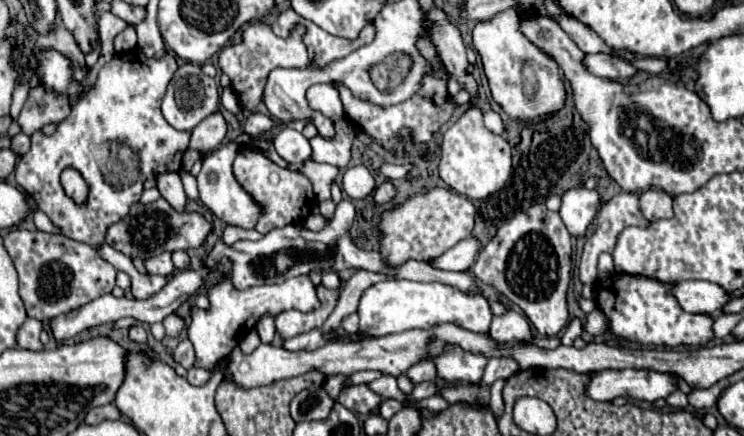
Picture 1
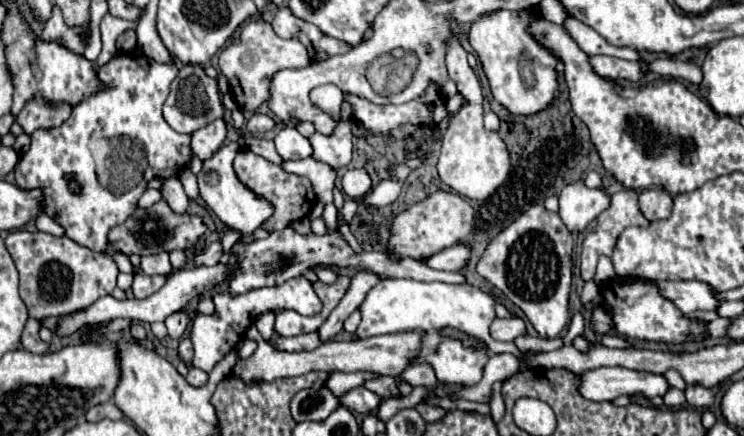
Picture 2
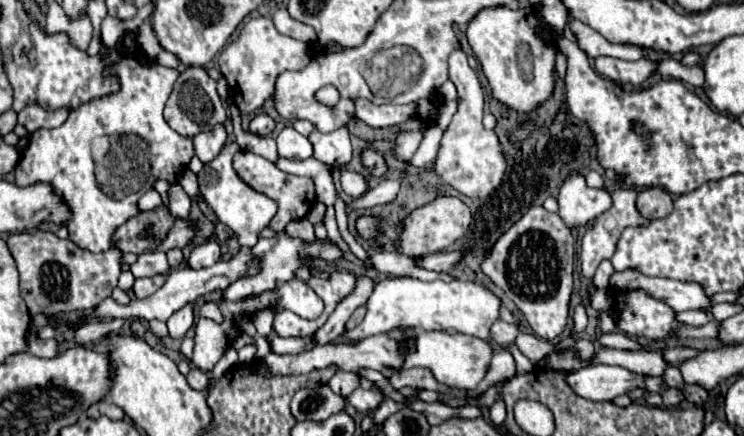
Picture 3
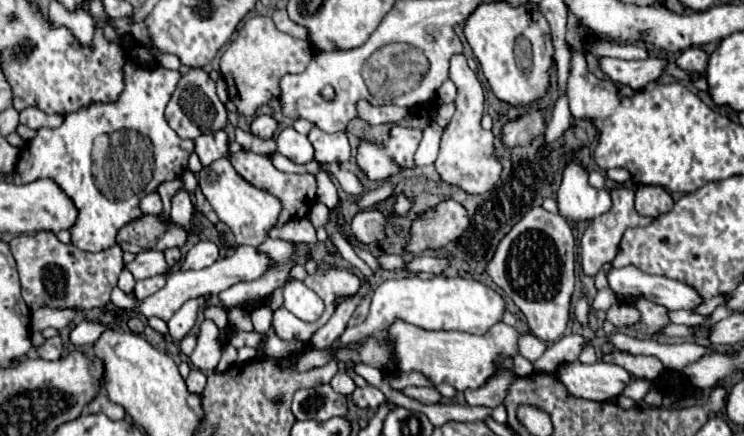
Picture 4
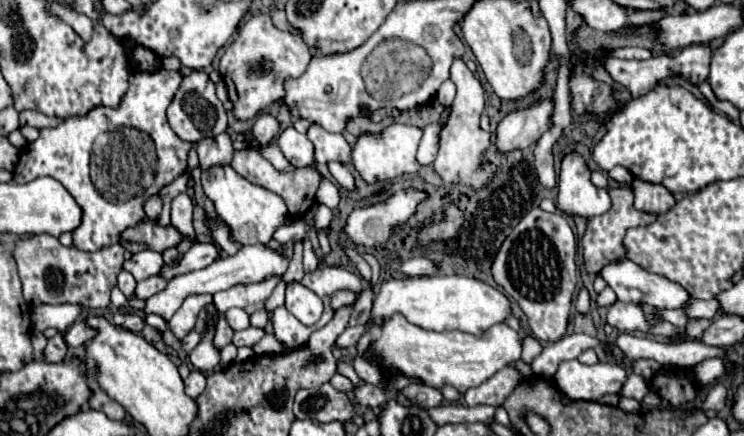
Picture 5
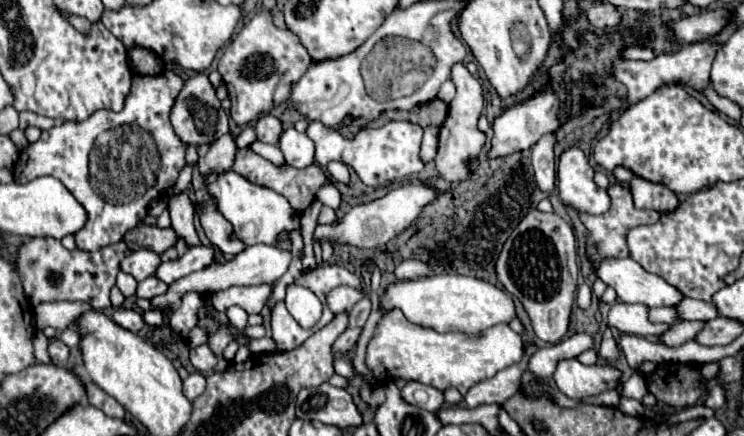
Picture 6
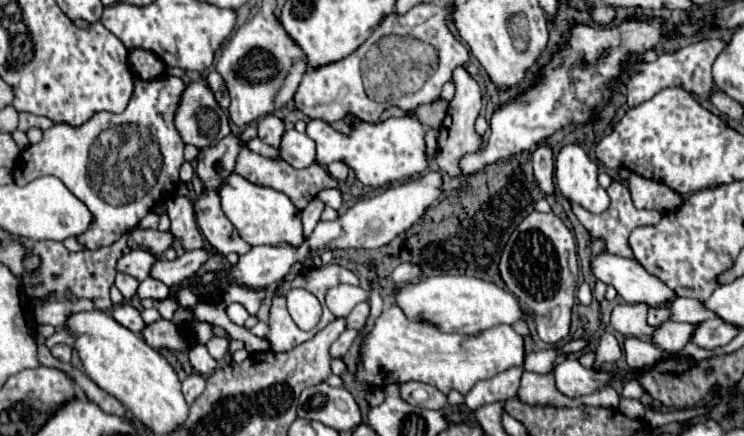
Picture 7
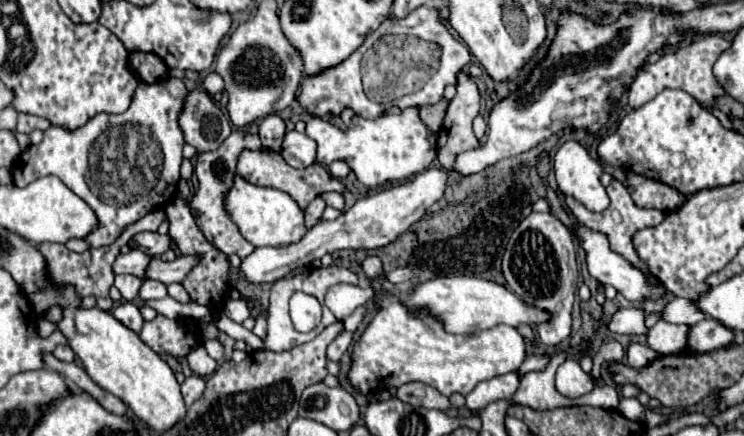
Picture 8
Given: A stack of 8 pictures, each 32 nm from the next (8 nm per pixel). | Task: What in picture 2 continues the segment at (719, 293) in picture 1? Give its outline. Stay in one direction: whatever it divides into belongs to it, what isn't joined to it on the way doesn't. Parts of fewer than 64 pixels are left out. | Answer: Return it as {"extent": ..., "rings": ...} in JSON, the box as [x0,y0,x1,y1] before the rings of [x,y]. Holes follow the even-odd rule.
{"extent":[638,278,720,312],"rings":[[[638,278],[644,282],[652,282],[660,288],[660,292],[664,296],[668,296],[682,312],[696,312],[696,310],[716,310],[720,304],[718,298],[718,290],[706,282],[698,282],[698,280],[688,280],[688,282],[660,282],[660,280],[646,280],[646,278]]]}

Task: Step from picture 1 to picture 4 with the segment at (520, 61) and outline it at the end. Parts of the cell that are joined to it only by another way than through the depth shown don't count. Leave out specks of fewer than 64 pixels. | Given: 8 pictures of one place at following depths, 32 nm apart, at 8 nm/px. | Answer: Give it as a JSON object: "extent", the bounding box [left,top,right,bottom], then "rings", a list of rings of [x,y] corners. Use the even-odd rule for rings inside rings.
{"extent":[464,2,554,108],"rings":[[[504,2],[482,4],[466,20],[464,34],[498,100],[516,108],[526,108],[538,98],[546,96],[550,88],[550,68],[554,64],[554,46],[550,40],[548,22],[540,14],[536,4],[526,4],[518,8],[512,8]],[[518,38],[524,38],[528,42],[528,56],[520,56],[520,52],[516,52]]]}

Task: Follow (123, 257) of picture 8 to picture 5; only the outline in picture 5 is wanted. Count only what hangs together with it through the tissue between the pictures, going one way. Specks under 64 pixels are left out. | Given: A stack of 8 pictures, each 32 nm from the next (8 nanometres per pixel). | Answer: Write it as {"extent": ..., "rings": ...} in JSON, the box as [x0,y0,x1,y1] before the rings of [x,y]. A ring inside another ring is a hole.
{"extent":[124,250,164,280],"rings":[[[144,250],[132,256],[132,260],[124,262],[124,270],[128,270],[136,280],[146,280],[150,276],[160,274],[164,266],[162,254],[154,252],[154,250]]]}

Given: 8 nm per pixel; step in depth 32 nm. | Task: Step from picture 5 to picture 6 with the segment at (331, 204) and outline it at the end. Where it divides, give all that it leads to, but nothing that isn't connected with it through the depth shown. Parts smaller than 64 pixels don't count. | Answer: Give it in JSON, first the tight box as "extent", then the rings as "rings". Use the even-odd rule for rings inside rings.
{"extent":[316,184,340,208],"rings":[[[324,184],[322,186],[322,196],[316,196],[316,200],[320,200],[324,206],[330,206],[330,208],[338,208],[340,206],[340,192],[334,184]]]}

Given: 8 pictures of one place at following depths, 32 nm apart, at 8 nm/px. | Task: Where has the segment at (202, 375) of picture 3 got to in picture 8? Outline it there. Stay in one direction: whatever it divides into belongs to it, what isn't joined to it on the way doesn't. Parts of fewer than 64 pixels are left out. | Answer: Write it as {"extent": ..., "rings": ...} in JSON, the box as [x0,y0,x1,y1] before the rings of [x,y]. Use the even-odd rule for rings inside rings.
{"extent":[182,376,206,406],"rings":[[[188,376],[184,382],[182,382],[182,396],[184,396],[184,402],[186,406],[190,406],[192,402],[198,400],[198,396],[204,392],[206,384],[204,384],[204,378],[202,376]]]}

